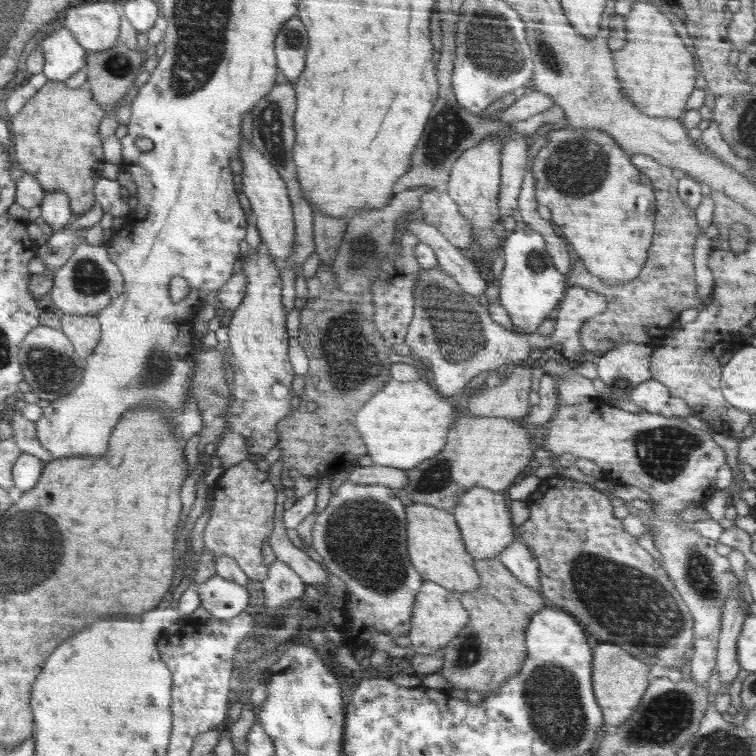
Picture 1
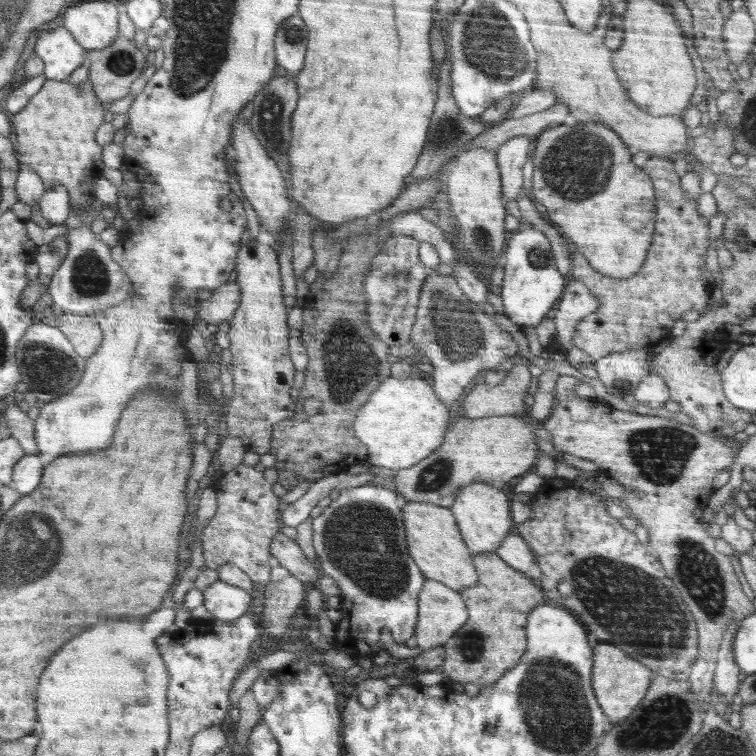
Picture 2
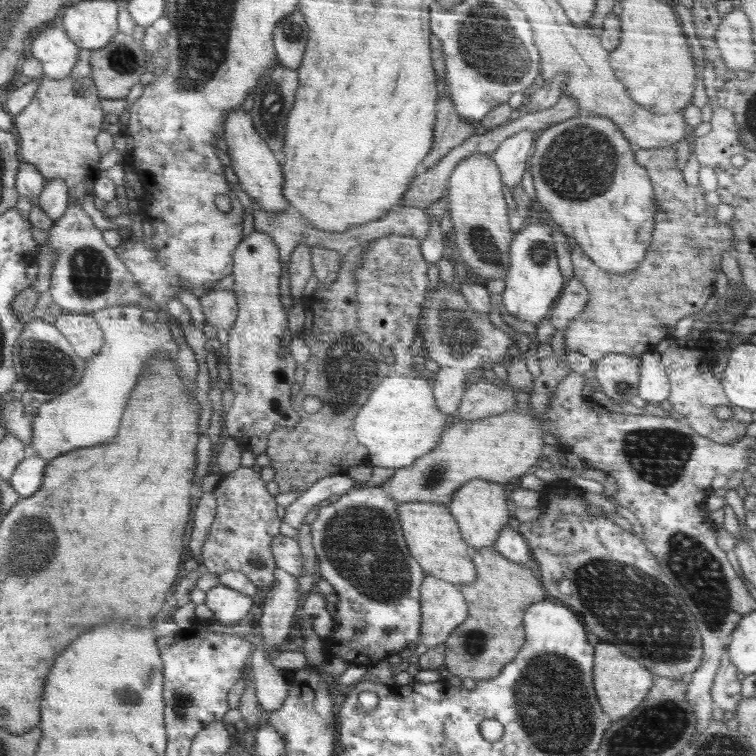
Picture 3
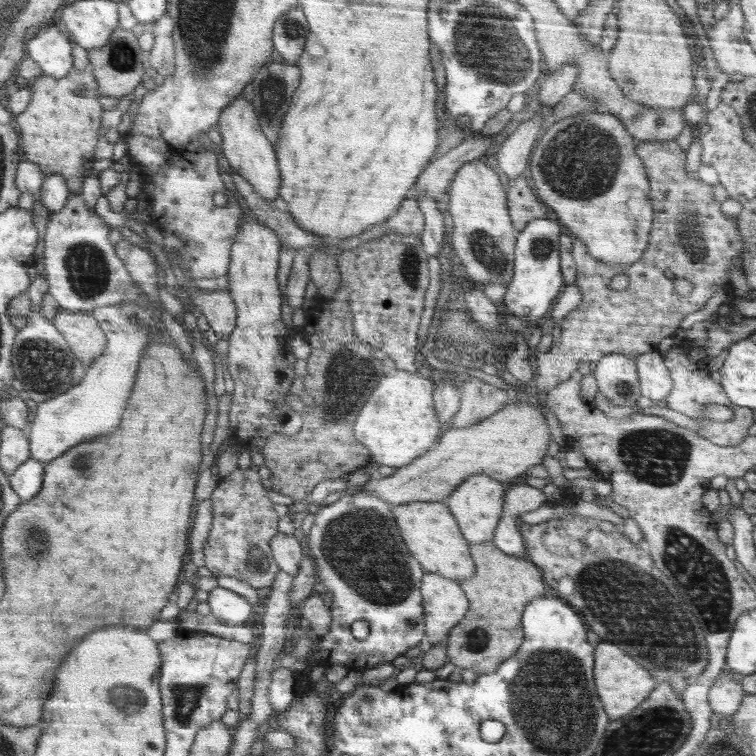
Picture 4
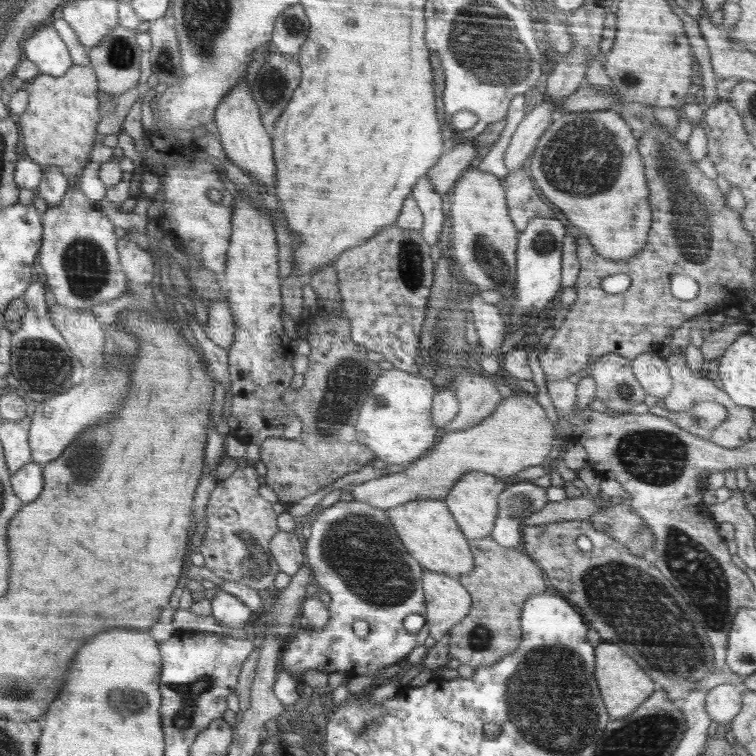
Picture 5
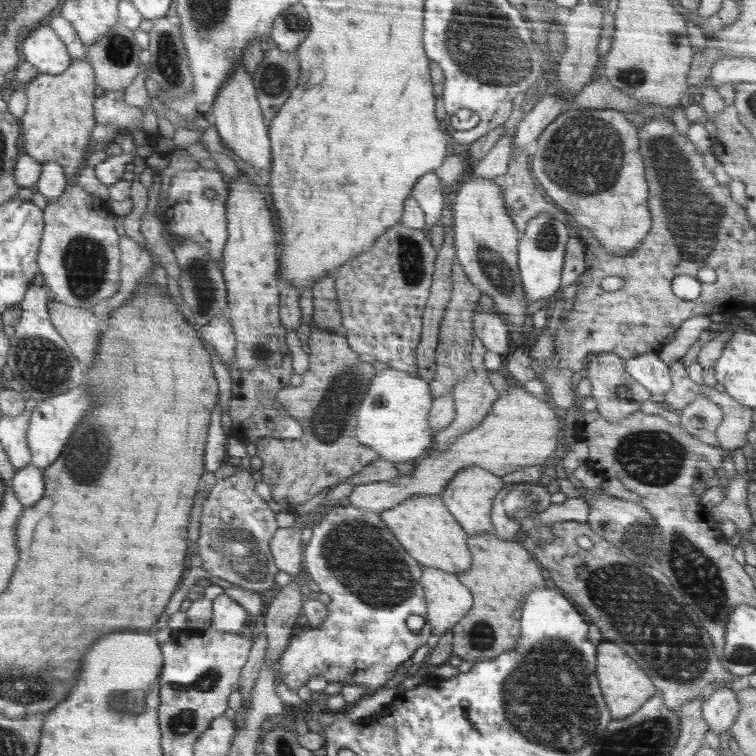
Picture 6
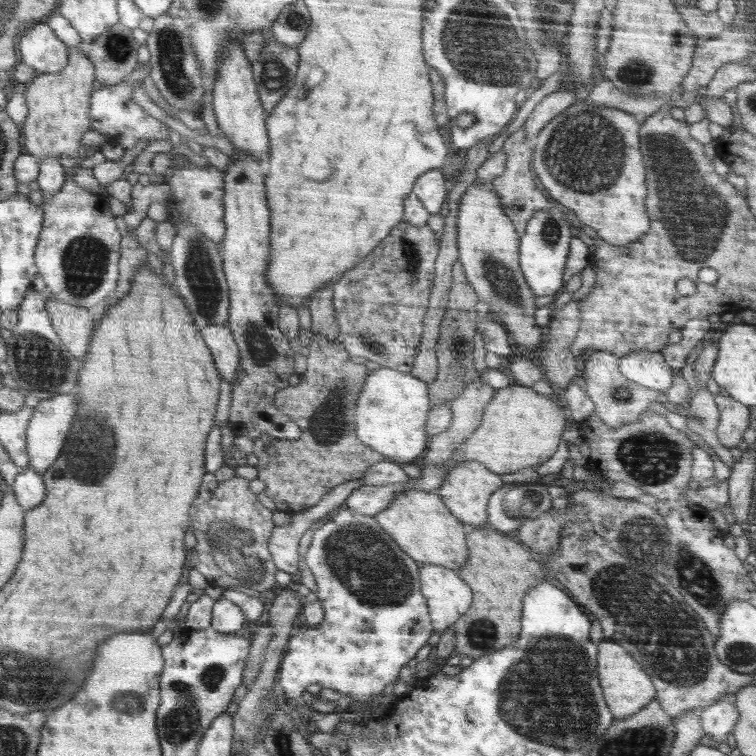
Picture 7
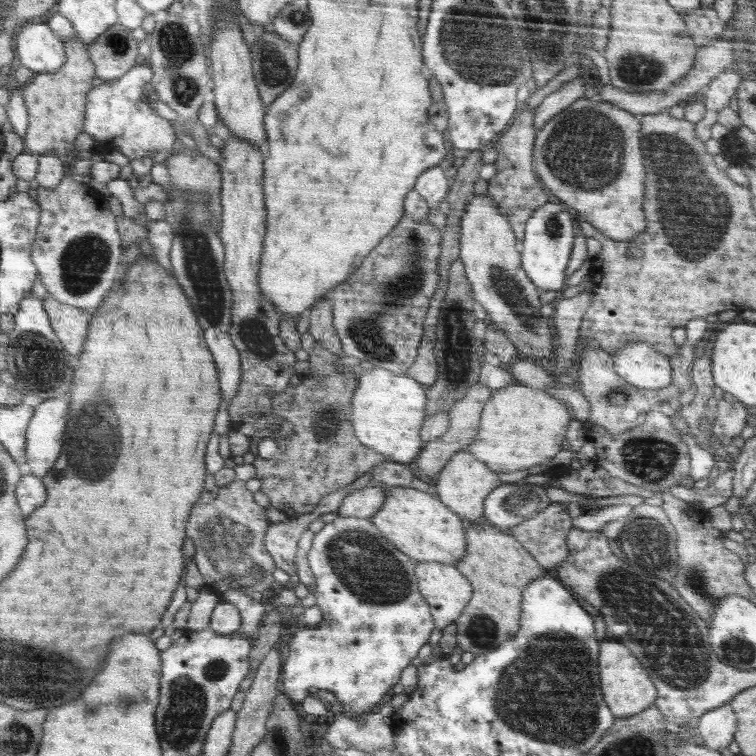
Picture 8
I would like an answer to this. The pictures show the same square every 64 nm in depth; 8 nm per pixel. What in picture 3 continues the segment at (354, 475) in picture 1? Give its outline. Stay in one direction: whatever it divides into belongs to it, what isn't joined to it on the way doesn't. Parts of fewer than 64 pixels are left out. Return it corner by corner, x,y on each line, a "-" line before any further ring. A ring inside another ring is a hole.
347,474
323,477
285,508
284,522
294,528
300,527
306,514
319,502
332,495
346,494
353,487
361,485

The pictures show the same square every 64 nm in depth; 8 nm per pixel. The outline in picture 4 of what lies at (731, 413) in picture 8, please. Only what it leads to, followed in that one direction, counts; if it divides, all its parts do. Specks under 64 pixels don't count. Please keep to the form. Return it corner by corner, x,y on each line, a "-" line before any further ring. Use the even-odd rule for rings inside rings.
686,338
679,347
672,346
670,350
665,352
667,369
671,370
671,377
674,382
671,392
665,398
666,406
676,412
689,416
690,412
700,410
705,404
723,404
727,406
734,412
734,416
730,420
722,423
714,423
709,422
709,420
703,421
700,419
698,432
705,434
704,438
711,439
713,443
717,443
720,446
736,446
748,436
748,428
754,424
752,410
734,404
727,397
727,393
721,384
717,384
712,378
708,378
708,374
702,374
702,370
699,370
697,366
690,363
688,353
691,347
692,343

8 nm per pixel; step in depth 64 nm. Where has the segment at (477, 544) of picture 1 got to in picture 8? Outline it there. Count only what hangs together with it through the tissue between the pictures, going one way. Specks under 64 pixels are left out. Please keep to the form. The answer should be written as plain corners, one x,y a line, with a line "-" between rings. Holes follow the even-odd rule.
456,451
444,469
438,474
435,482
437,497
451,507
466,524
484,522
483,504
492,490
498,488
503,482
498,479
496,472
492,471
486,463
477,459
470,451

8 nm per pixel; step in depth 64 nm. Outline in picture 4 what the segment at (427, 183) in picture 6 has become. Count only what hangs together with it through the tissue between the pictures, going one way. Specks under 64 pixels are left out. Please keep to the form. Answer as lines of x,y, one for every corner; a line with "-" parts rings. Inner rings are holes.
416,196
417,206
424,214
425,228
421,233
424,250
432,257
438,257
444,248
443,234
448,230
449,223
447,216
438,210
437,200
428,196

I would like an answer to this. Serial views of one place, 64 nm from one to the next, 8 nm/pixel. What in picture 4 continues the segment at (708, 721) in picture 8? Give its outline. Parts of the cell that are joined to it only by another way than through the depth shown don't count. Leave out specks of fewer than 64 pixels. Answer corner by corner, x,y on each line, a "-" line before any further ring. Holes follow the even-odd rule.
724,666
723,672
724,674
718,676
718,681
714,682
710,688
707,695
708,703
710,703
713,714
730,719
740,707
746,694
740,682
731,678
734,671
728,669
728,666

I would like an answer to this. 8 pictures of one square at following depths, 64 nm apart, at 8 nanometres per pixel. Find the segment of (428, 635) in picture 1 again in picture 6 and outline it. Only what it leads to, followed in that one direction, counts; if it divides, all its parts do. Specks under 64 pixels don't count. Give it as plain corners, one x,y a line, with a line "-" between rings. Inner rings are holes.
432,567
423,569
424,590
428,597
426,622
430,626
436,626
436,634
433,636
437,639
470,610
472,596
466,585
458,582
458,575

